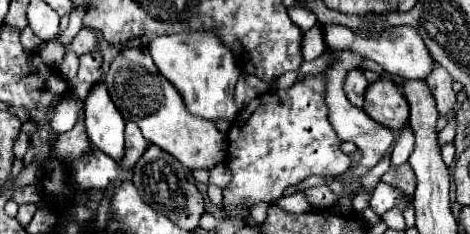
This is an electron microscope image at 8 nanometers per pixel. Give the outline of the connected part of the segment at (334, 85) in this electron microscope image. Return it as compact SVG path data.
M334 50L334 52L330 52L330 54L332 54L332 62L330 62L330 68L324 72L328 118L330 118L330 124L332 124L334 132L338 134L338 138L356 144L358 150L362 152L360 162L358 162L356 166L348 168L348 170L342 174L342 178L340 178L340 184L342 184L342 188L344 188L344 196L352 196L352 194L358 192L360 186L362 186L362 180L360 180L360 178L362 178L364 174L368 174L368 172L380 162L380 158L388 152L388 148L392 146L392 142L394 142L394 132L392 132L392 130L386 130L384 126L378 126L378 122L370 120L370 118L366 116L366 112L364 112L362 108L352 105L344 93L343 86L346 74L348 74L350 70L362 68L362 64L366 62L366 58L360 56L360 54L356 54L356 52L352 52L352 50Z

